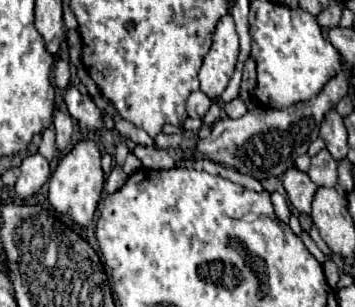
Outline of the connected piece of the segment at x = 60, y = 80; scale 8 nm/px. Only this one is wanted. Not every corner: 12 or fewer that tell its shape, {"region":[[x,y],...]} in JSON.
{"region":[[56,58],[55,86],[67,88],[70,82],[69,63]]}

